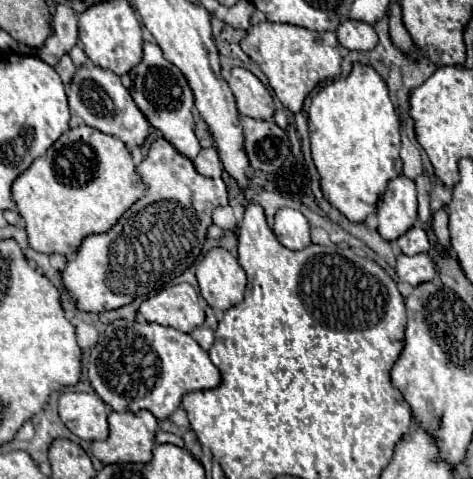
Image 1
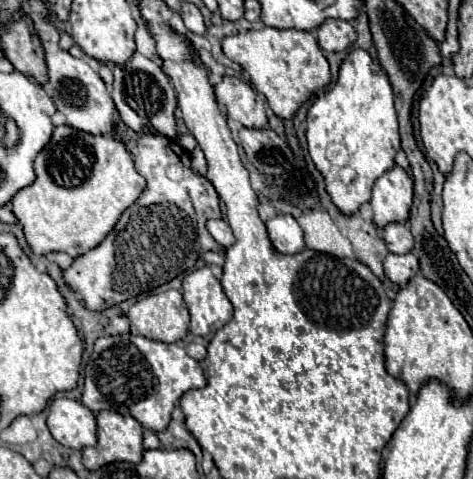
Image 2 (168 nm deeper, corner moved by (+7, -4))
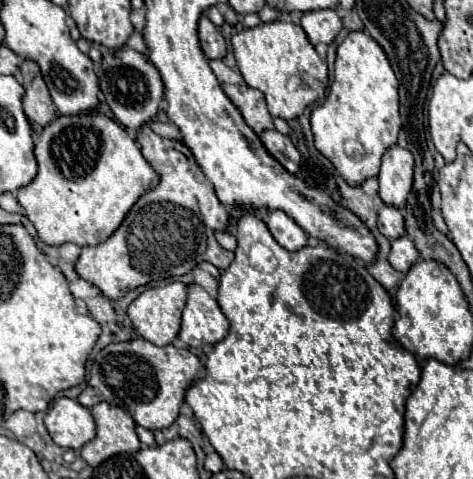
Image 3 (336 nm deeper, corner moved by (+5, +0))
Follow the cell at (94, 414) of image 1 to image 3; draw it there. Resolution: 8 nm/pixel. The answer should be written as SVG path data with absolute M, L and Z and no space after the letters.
M59 397L45 415L45 425L51 439L65 449L81 449L95 437L95 421L91 411L79 401Z

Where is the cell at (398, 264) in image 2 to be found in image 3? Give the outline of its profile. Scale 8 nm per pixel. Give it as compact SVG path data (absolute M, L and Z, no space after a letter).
M399 237L399 239L391 241L389 261L391 261L391 265L395 265L395 269L399 269L401 273L407 273L409 267L417 259L419 259L419 251L415 249L415 245L407 237Z

